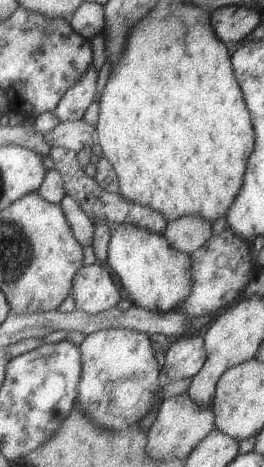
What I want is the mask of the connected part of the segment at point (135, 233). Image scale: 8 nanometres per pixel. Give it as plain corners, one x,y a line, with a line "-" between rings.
125,222
113,224
109,230
106,266
131,305
154,312
176,310
177,306
183,302
183,298
189,296
189,286
191,286
190,263
190,256
174,250
173,246
169,246
169,242
165,240
163,234
155,234
151,230
137,228
133,224
125,224

